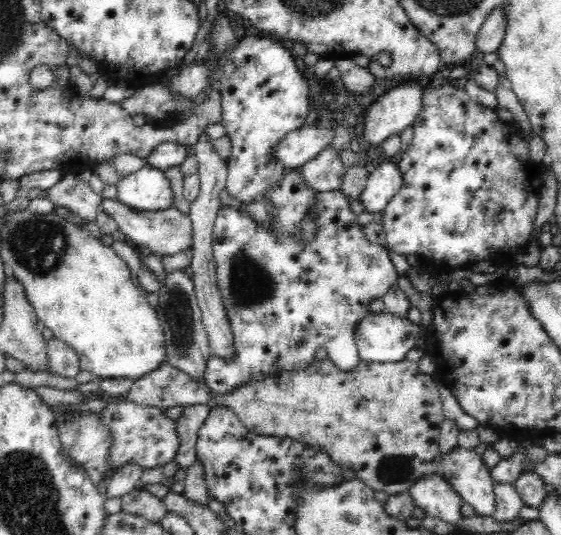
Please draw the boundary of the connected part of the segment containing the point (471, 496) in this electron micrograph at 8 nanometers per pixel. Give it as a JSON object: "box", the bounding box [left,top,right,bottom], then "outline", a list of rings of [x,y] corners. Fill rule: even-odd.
{"box":[439,446,495,515],"outline":[[[457,446],[453,451],[441,454],[439,466],[439,474],[455,489],[463,503],[469,504],[477,515],[493,515],[495,505],[493,481],[491,481],[490,470],[485,466],[481,455]]]}

